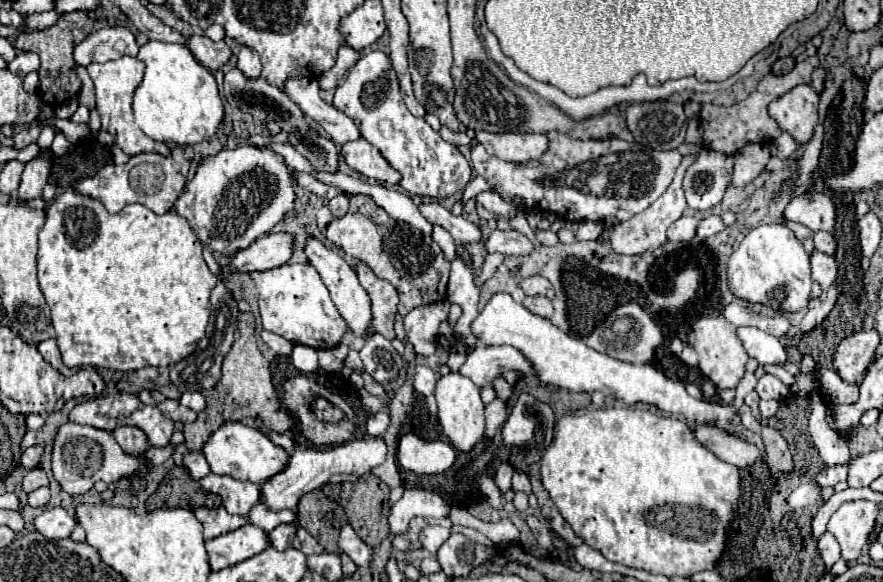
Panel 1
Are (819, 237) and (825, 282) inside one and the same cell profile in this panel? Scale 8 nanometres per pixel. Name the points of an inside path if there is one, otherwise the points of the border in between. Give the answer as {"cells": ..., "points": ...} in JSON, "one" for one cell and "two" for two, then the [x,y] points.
{"cells":"two","points":[[815,249],[818,250],[818,252],[822,252],[822,254],[827,254],[828,256],[834,257]]}

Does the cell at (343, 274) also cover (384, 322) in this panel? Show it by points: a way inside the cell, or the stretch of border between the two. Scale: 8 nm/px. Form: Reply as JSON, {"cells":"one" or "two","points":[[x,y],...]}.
{"cells":"two","points":[[354,268],[360,284],[366,289],[368,296],[371,298],[373,314],[370,326],[371,333]]}

